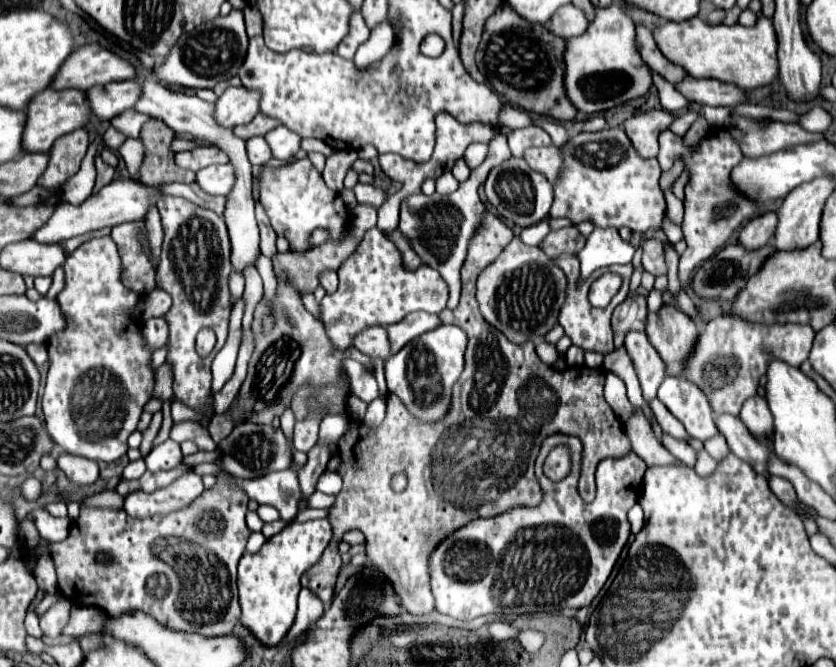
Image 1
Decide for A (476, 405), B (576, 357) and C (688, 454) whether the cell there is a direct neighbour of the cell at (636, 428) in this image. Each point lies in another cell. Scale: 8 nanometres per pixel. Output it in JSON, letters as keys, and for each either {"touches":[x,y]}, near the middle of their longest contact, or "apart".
{"A":{"touches":[627,436]},"B":"apart","C":{"touches":[667,450]}}

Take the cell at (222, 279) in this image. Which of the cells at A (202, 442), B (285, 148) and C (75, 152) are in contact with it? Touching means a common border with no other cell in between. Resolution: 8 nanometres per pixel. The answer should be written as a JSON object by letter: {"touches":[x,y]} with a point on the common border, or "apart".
{"A":{"touches":[202,425]},"B":"apart","C":"apart"}

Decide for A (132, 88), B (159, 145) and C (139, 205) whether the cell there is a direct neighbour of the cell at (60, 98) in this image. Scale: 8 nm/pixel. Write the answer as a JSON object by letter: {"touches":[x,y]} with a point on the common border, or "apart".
{"A":{"touches":[88,101]},"B":"apart","C":"apart"}

